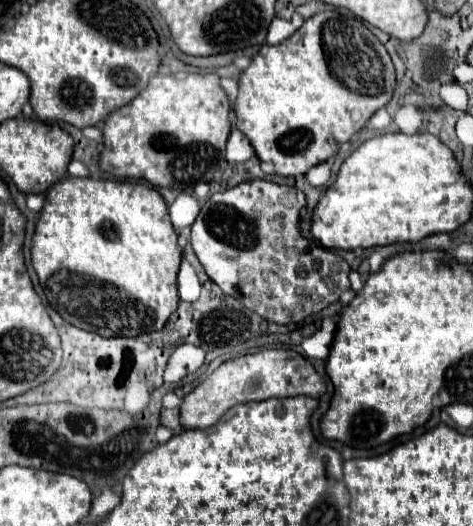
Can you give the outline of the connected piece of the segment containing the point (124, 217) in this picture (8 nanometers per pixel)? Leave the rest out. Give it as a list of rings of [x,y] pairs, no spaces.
[[[65,177],[57,183],[53,183],[53,187],[49,187],[45,191],[45,203],[43,209],[37,217],[37,227],[33,233],[33,241],[31,241],[31,263],[33,269],[39,277],[39,283],[45,291],[45,297],[49,301],[49,305],[71,325],[91,331],[91,333],[99,333],[101,337],[137,337],[143,333],[151,333],[151,331],[161,331],[163,325],[167,323],[169,315],[177,309],[179,303],[179,295],[177,295],[177,271],[179,271],[179,263],[181,263],[181,251],[177,245],[177,233],[173,231],[173,225],[169,221],[169,213],[167,213],[167,205],[163,201],[163,197],[141,183],[131,183],[131,181],[115,181],[115,179],[79,179],[79,177]]]

